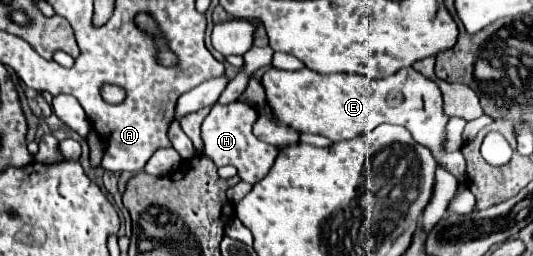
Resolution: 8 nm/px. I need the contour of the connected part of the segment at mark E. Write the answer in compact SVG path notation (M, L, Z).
M270 67L262 75L262 83L266 89L266 99L280 123L300 133L318 133L336 143L366 135L382 123L402 125L420 145L432 151L440 167L452 173L460 183L466 181L464 155L460 151L444 151L446 125L450 117L444 115L440 87L436 87L436 81L420 75L412 67L406 67L404 71L398 71L396 75L384 79L368 79L356 73L320 75L308 69L284 71Z

